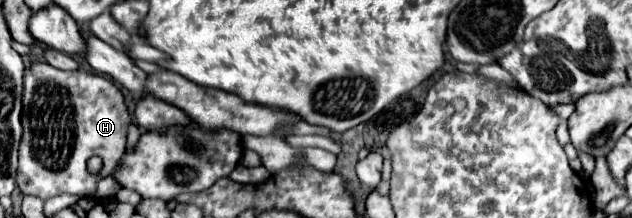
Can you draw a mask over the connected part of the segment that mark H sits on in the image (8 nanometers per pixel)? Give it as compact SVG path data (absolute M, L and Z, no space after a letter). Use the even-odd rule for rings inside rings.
M36 62L24 72L24 92L22 92L22 142L20 142L20 164L18 164L18 176L16 184L22 190L22 194L32 194L42 200L48 200L58 194L80 194L80 196L92 196L96 190L96 182L106 178L118 158L124 154L127 143L128 125L132 117L122 92L114 86L114 82L106 80L100 74L90 74L84 70L76 72L64 72L58 70L46 62ZM92 156L100 156L104 160L104 166L98 174L90 174L86 168L86 162Z

